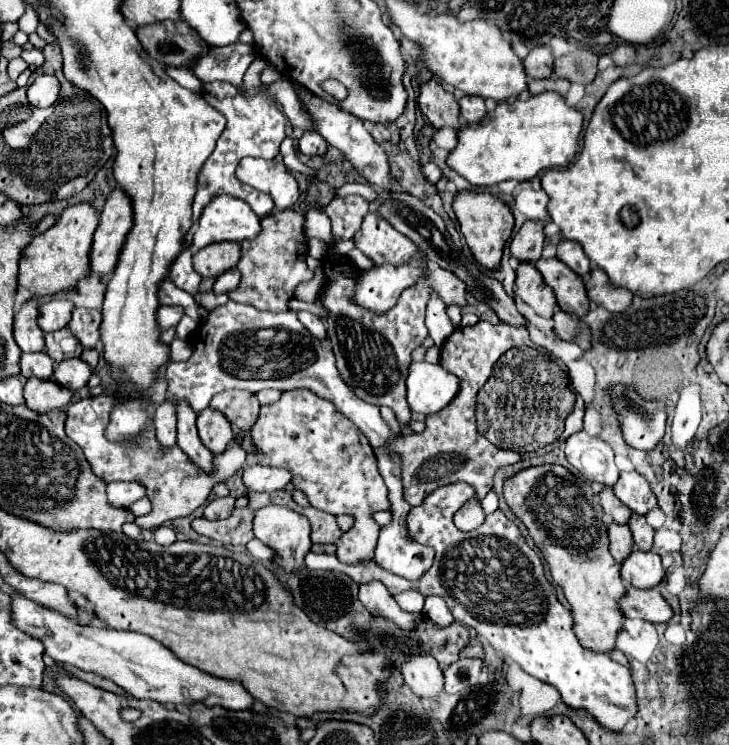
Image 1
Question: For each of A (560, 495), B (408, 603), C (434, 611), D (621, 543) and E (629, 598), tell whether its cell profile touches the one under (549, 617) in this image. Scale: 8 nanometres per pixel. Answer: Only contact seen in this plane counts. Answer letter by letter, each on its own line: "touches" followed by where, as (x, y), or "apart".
A: touches (578, 637)
B: touches (411, 590)
C: touches (444, 602)
D: apart
E: apart

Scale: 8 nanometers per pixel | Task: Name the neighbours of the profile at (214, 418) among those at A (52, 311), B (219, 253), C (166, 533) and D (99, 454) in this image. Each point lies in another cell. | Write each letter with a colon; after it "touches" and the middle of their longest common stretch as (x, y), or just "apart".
A: apart
B: apart
C: apart
D: touches (224, 449)

